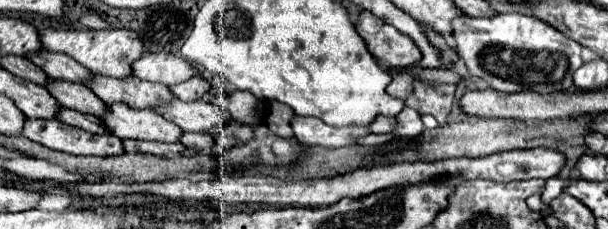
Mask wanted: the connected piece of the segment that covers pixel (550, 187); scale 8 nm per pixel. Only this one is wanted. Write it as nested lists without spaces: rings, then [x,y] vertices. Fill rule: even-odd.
[[[560,176],[548,178],[546,184],[544,184],[544,188],[542,188],[542,200],[544,200],[546,204],[550,204],[550,200],[558,198],[570,182],[572,182],[572,178],[560,178]]]

